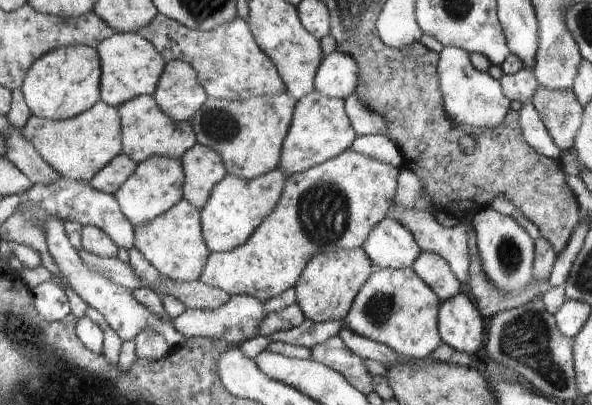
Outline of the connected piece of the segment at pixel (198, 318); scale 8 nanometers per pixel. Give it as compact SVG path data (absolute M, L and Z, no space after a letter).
M234 295L224 306L213 311L188 309L182 316L173 319L173 323L176 330L187 339L190 337L208 337L236 343L239 346L255 336L266 313L263 302L259 298L252 295Z

